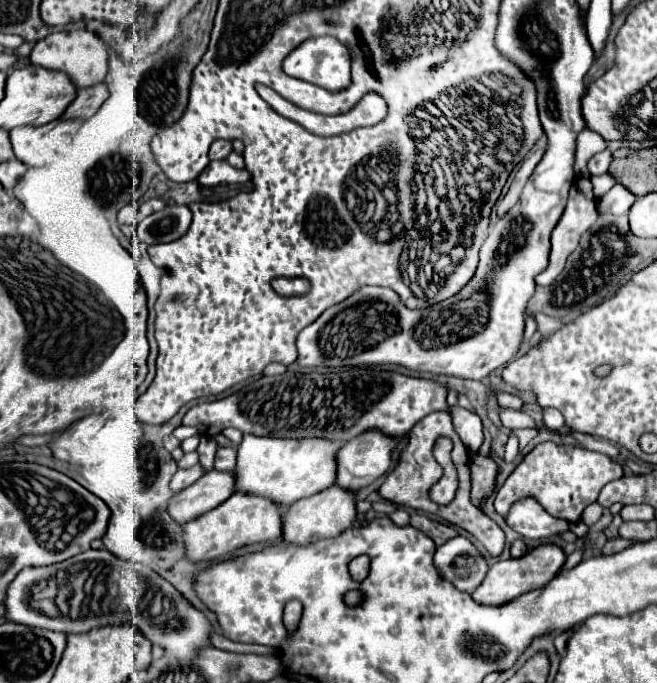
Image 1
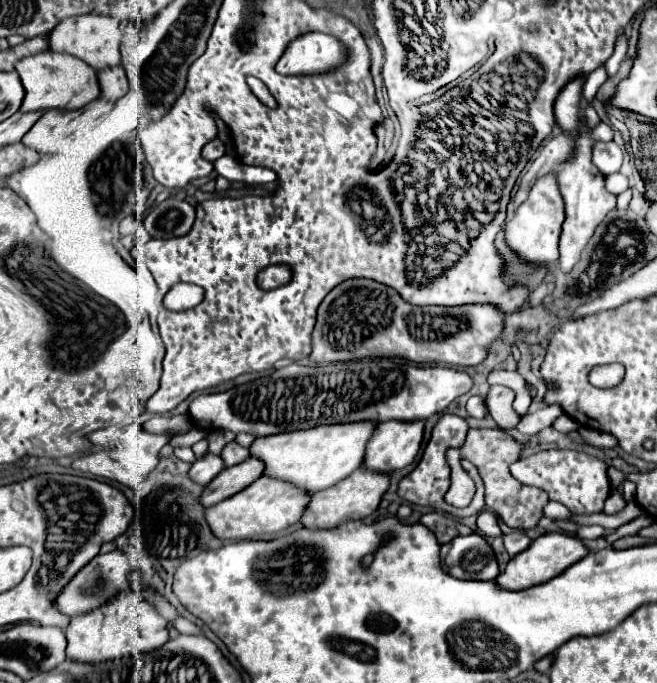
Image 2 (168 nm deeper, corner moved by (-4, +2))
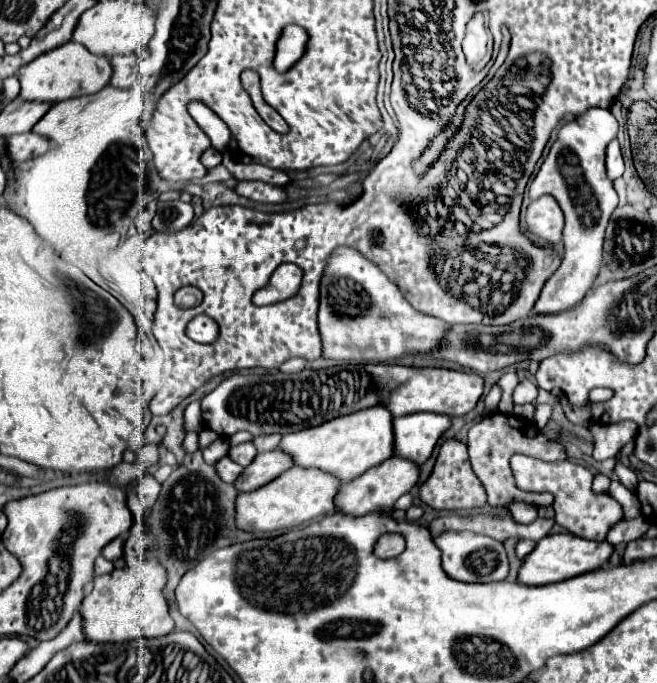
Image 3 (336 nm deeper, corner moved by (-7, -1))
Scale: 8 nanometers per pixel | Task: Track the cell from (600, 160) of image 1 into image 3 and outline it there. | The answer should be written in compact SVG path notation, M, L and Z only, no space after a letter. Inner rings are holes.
M617 139L611 141L606 148L605 167L607 177L609 177L611 181L623 175L625 166L620 144Z

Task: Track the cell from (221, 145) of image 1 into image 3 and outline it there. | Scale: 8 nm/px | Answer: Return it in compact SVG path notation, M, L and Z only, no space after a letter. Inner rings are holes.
M209 147L209 149L207 149L203 155L201 155L201 163L203 163L207 169L217 167L217 165L221 165L221 153L219 153L217 149Z

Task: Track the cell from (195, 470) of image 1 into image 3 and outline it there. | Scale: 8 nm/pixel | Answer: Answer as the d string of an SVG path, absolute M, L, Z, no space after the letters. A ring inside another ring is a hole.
M223 457L221 463L215 465L215 469L217 469L217 475L219 475L223 481L227 481L227 483L233 483L233 481L237 479L237 475L243 471L243 469L241 469L237 463L233 463L229 457Z

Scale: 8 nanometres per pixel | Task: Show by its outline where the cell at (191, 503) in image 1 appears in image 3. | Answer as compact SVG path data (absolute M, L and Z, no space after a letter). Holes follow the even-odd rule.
M275 449L275 451L269 451L269 453L259 453L253 459L253 463L247 469L243 469L243 473L235 479L233 485L239 493L255 491L255 489L263 487L265 483L273 481L275 477L279 477L289 467L293 467L293 461L283 451Z

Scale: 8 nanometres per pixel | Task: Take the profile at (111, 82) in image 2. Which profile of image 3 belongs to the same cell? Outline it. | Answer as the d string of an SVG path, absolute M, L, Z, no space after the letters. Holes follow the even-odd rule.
M135 55L111 57L111 67L113 67L113 75L111 75L111 81L109 81L111 87L129 89L131 83L135 83L135 79L137 79Z

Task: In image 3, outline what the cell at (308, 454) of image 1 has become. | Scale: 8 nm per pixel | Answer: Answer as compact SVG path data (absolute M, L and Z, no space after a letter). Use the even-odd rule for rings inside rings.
M371 407L371 411L357 411L343 419L333 419L307 431L283 435L279 451L291 455L297 467L317 467L339 481L351 481L391 457L393 453L393 417L385 407Z

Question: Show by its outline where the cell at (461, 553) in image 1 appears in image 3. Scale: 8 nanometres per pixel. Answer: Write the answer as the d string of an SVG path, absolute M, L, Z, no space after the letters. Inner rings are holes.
M447 531L447 535L439 535L435 543L443 553L443 569L451 579L465 583L489 583L503 581L509 573L505 547L497 539L485 535L471 535L469 531Z

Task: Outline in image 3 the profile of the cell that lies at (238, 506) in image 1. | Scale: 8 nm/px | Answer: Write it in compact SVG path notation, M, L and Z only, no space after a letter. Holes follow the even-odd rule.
M291 467L281 473L271 483L249 491L239 493L235 499L235 525L241 531L279 531L303 525L305 521L317 519L321 515L329 515L335 511L333 497L339 489L341 481L319 471L319 469L303 469Z

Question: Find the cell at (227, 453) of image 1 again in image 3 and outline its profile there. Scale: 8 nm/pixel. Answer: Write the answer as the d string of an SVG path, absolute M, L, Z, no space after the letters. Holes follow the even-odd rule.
M241 443L241 445L237 445L237 447L233 447L233 449L229 451L229 457L231 457L235 463L239 463L241 467L247 467L247 465L255 459L255 455L257 455L257 451L255 451L253 443Z

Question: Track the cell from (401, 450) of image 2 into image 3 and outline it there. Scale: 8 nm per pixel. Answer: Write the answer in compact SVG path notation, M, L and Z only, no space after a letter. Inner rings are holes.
M413 413L397 417L393 421L395 431L393 457L401 457L413 461L415 465L423 465L431 457L437 439L441 437L443 431L449 429L449 425L451 419L447 415Z

